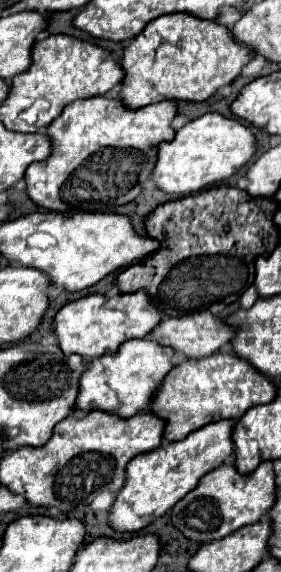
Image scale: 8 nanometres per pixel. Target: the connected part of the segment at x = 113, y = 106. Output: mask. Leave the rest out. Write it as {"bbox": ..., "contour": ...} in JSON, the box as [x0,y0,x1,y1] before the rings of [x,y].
{"bbox":[25,96,177,234],"contour":[[[103,96],[75,100],[63,108],[63,112],[47,126],[47,136],[51,140],[51,154],[47,160],[35,162],[25,172],[27,194],[29,198],[55,212],[113,212],[127,214],[133,222],[135,232],[143,234],[143,218],[159,204],[171,200],[165,192],[159,192],[149,178],[155,166],[157,144],[173,138],[175,132],[171,128],[171,120],[177,116],[175,102],[165,100],[157,104],[149,104],[139,110],[129,110],[121,106],[121,100],[107,100]]]}

